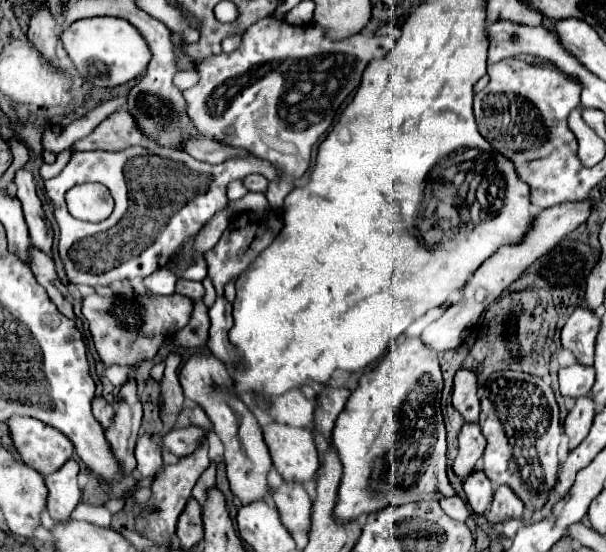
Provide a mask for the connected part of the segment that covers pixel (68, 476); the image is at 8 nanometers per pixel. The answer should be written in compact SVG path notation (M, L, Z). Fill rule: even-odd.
M68 459L58 471L44 477L48 489L48 511L54 521L68 521L70 513L80 501L80 487L76 481L78 463Z

